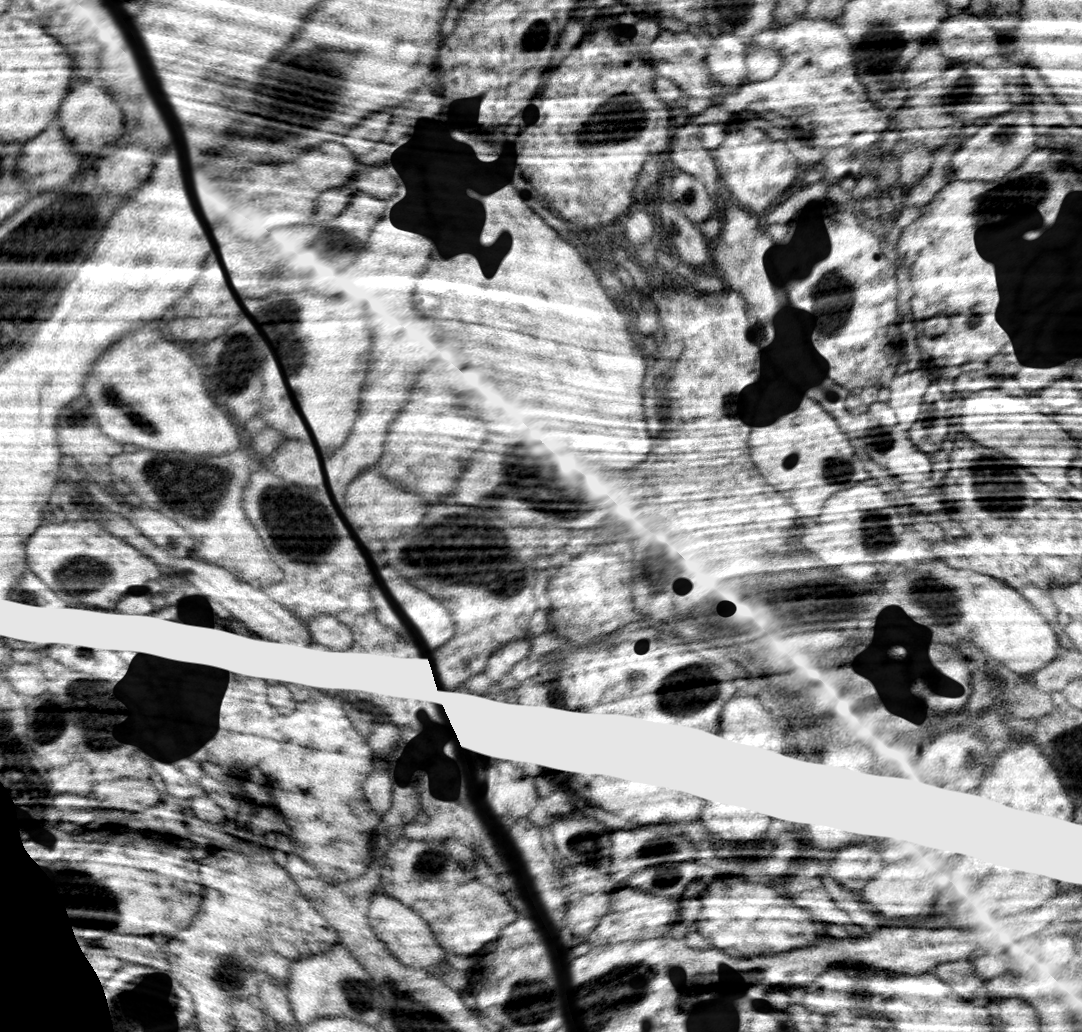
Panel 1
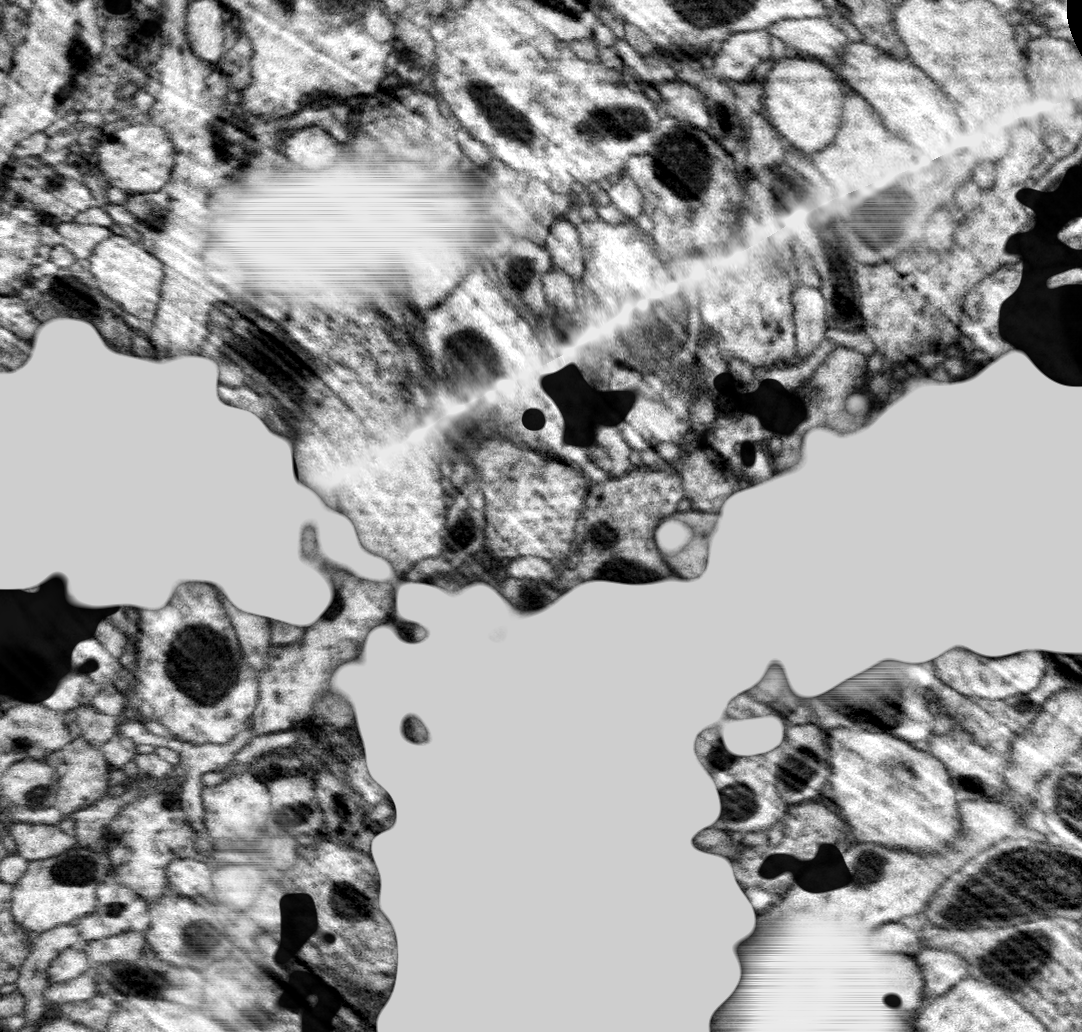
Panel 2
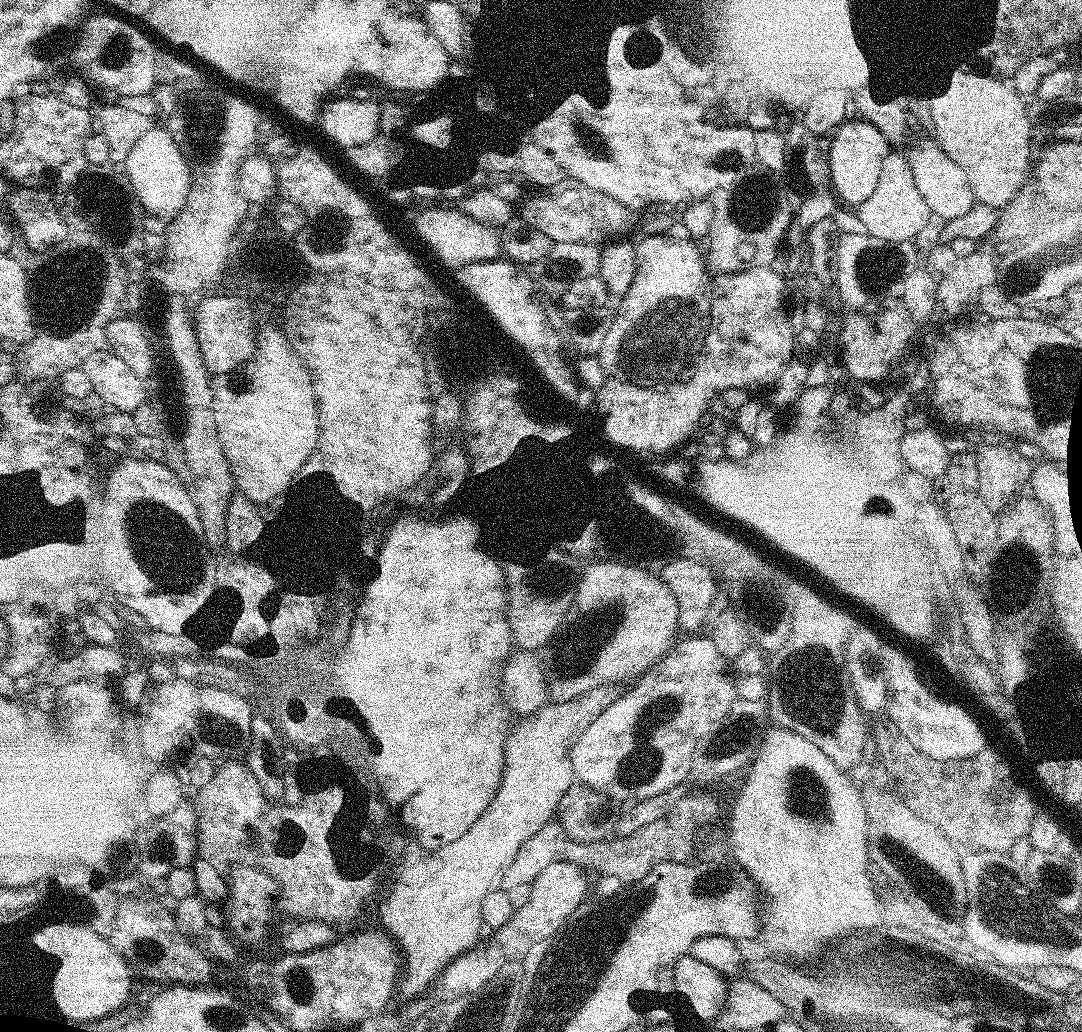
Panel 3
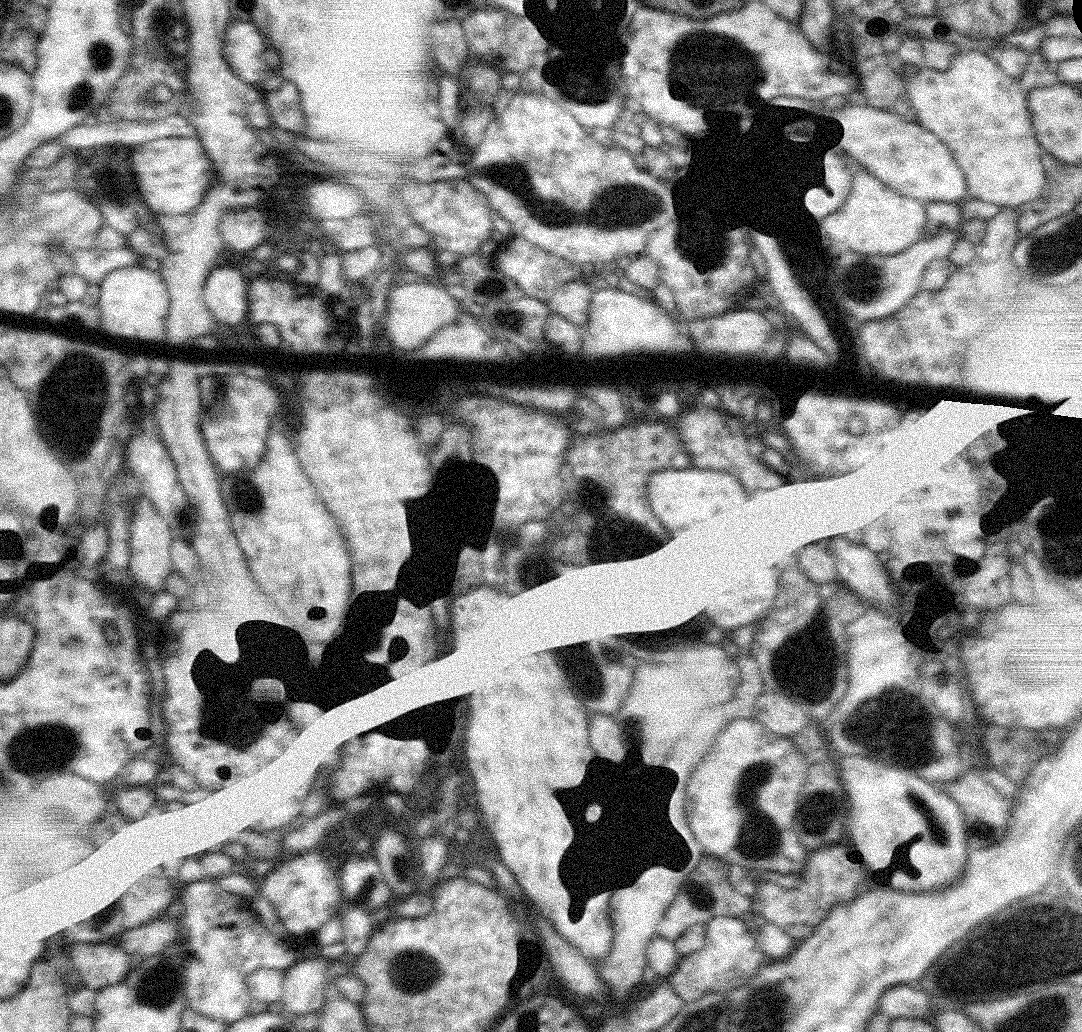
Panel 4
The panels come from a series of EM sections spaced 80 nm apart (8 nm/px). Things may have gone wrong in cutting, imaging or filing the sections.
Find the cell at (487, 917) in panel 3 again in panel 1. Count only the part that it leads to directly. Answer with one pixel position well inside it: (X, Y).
(371, 179)

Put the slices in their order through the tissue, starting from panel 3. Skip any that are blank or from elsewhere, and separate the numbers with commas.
3, 2, 4, 1

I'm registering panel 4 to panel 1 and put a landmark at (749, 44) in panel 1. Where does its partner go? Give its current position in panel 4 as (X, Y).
(271, 1009)

